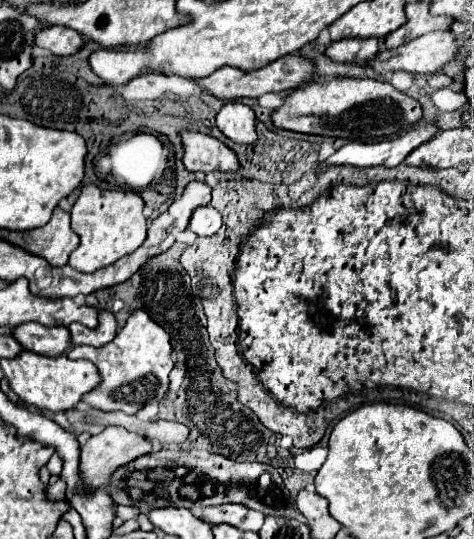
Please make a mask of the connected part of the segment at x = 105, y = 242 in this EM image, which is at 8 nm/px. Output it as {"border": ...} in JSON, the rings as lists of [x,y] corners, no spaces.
{"border":[[[95,184],[83,186],[71,210],[71,228],[81,238],[79,248],[69,256],[69,266],[79,272],[95,272],[119,258],[135,252],[147,236],[147,218],[143,214],[145,202],[137,192],[101,190]]]}

